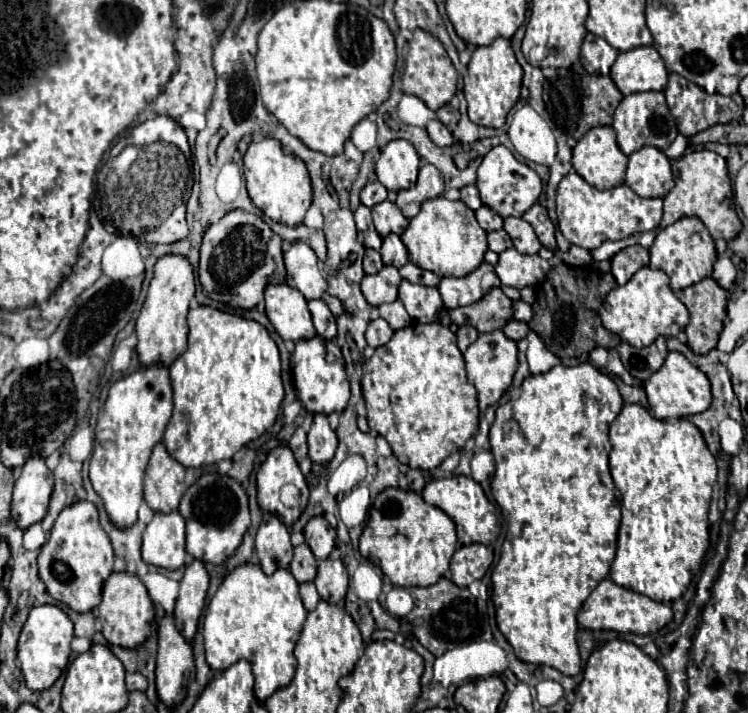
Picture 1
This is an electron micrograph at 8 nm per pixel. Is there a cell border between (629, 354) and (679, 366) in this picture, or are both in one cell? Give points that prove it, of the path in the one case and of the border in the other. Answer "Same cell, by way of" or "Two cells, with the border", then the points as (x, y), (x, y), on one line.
Two cells, with the border (644, 382), (647, 379), (649, 379), (649, 377), (652, 377), (653, 373), (656, 373), (663, 366), (663, 363), (667, 358), (668, 352)

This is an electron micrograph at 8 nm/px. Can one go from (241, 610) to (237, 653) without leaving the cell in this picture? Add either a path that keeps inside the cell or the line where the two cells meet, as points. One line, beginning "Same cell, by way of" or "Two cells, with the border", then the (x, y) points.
Same cell, by way of (245, 641)

